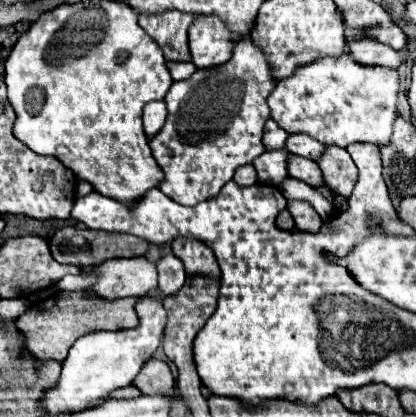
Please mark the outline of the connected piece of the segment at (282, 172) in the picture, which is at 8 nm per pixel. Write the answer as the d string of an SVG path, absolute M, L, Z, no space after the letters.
M270 150L260 154L252 164L258 172L258 178L262 184L272 184L278 186L280 180L284 180L288 176L286 170L286 158L288 158L288 150Z

